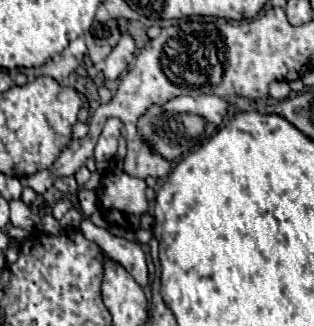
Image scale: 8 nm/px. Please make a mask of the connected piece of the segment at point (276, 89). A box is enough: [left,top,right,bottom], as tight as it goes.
[268,81,290,99]

